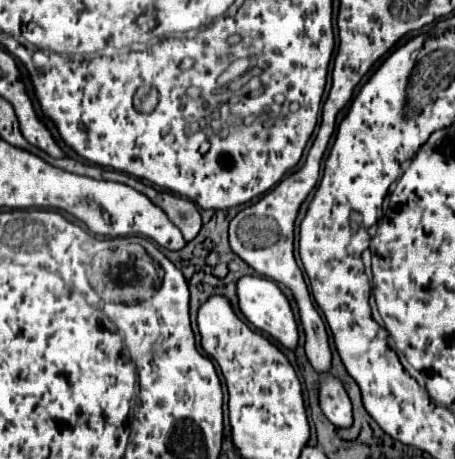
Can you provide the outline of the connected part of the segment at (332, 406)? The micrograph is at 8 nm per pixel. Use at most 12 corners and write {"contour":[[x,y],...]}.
{"contour":[[320,377],[320,407],[336,427],[352,425],[342,383]]}

